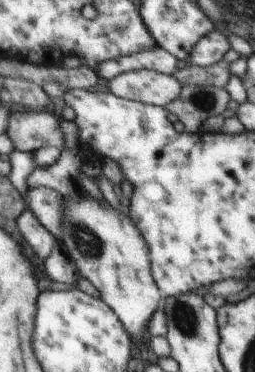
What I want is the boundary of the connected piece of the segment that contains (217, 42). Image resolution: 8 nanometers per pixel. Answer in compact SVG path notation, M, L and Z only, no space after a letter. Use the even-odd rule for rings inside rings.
M214 29L194 46L188 60L194 65L210 66L222 60L230 49L232 46L228 37Z

